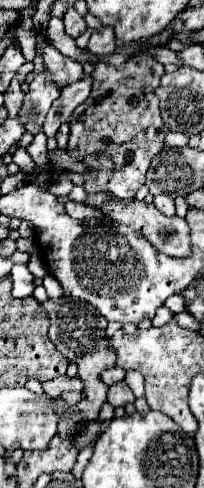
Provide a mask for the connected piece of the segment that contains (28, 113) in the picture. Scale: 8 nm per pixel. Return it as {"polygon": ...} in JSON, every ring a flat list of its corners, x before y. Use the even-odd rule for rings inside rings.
{"polygon":[[45,70,39,72,35,76,35,80,29,84,29,94,25,96,25,102,19,110,21,124,33,134,41,132,45,116,47,116,53,100,59,94,61,94,61,88,49,80,49,72,45,72]]}

